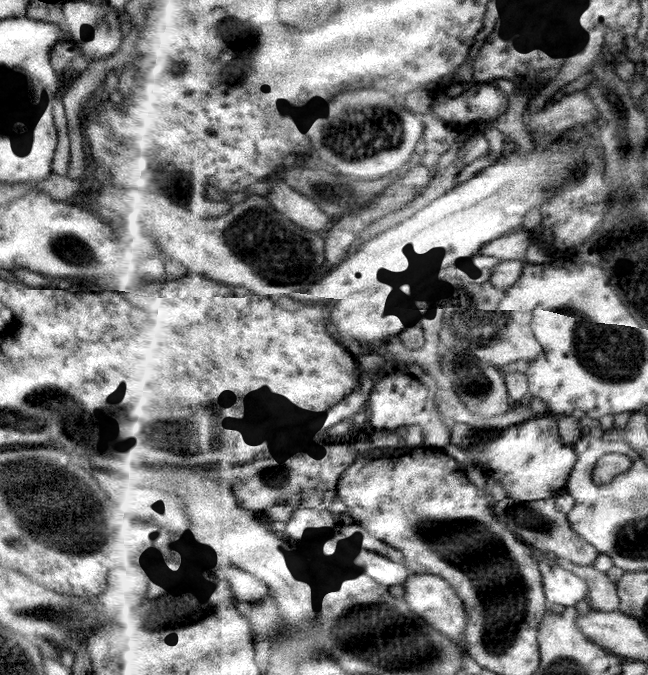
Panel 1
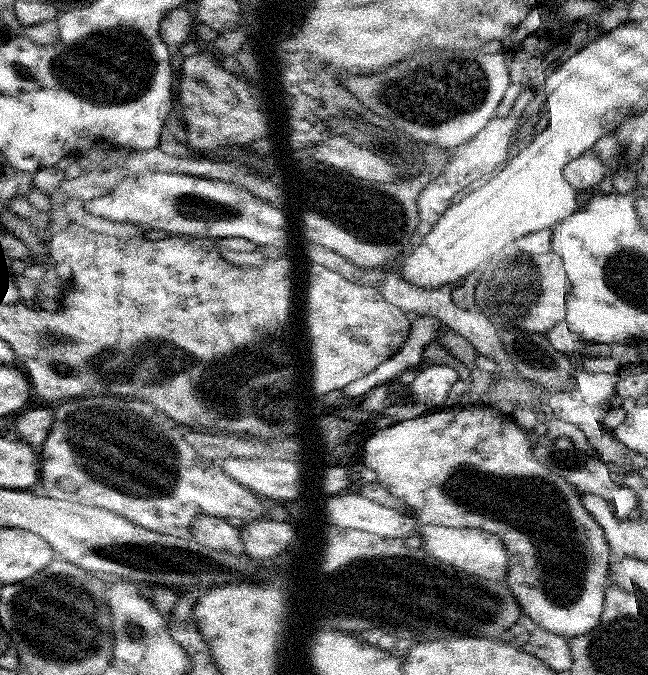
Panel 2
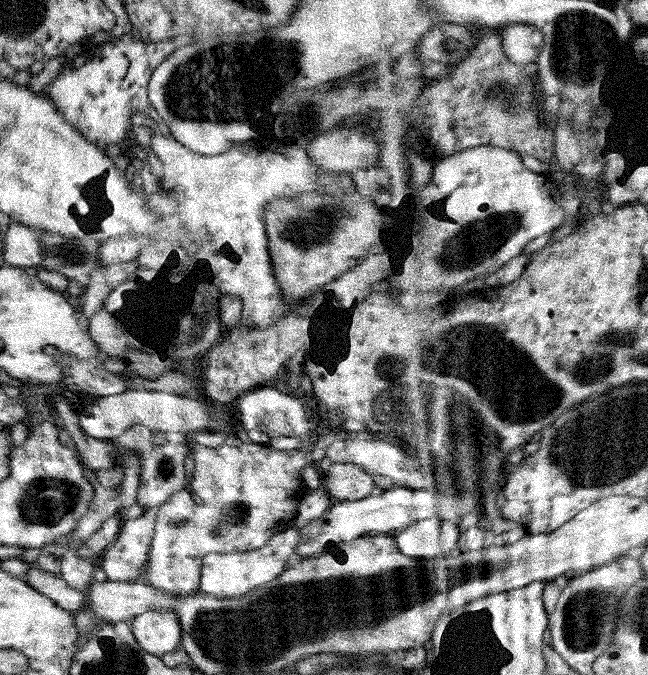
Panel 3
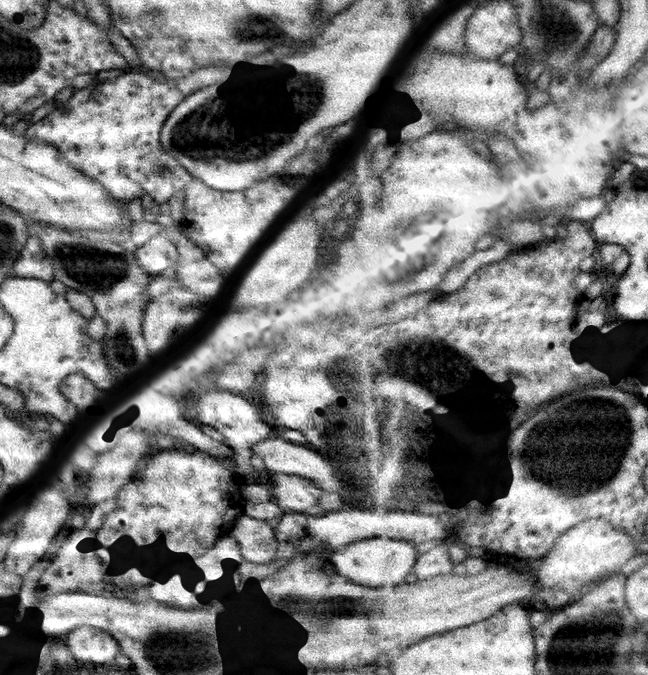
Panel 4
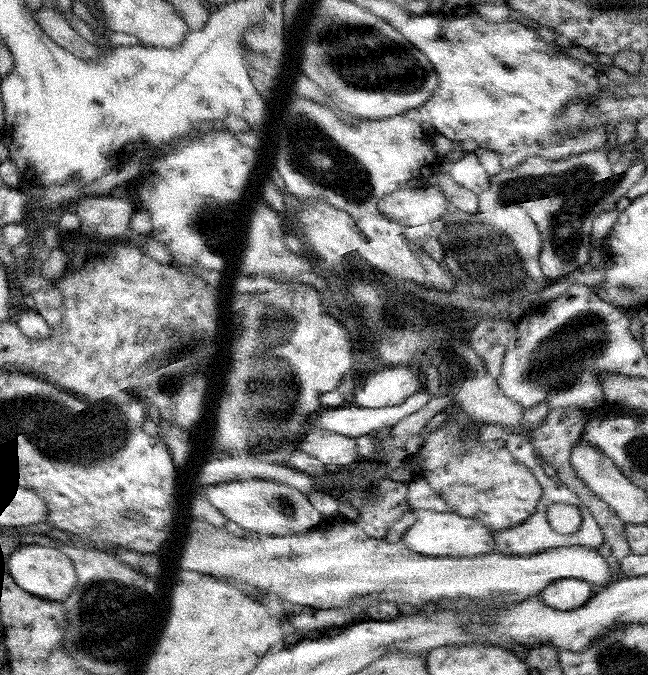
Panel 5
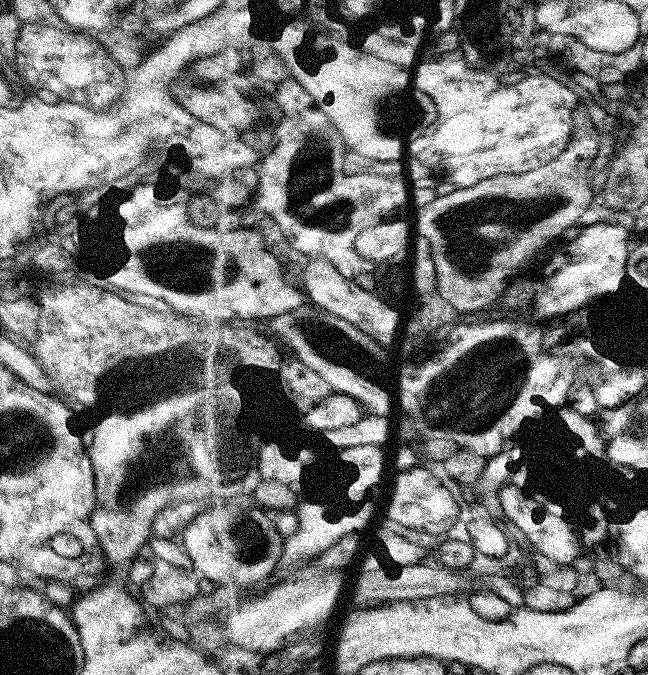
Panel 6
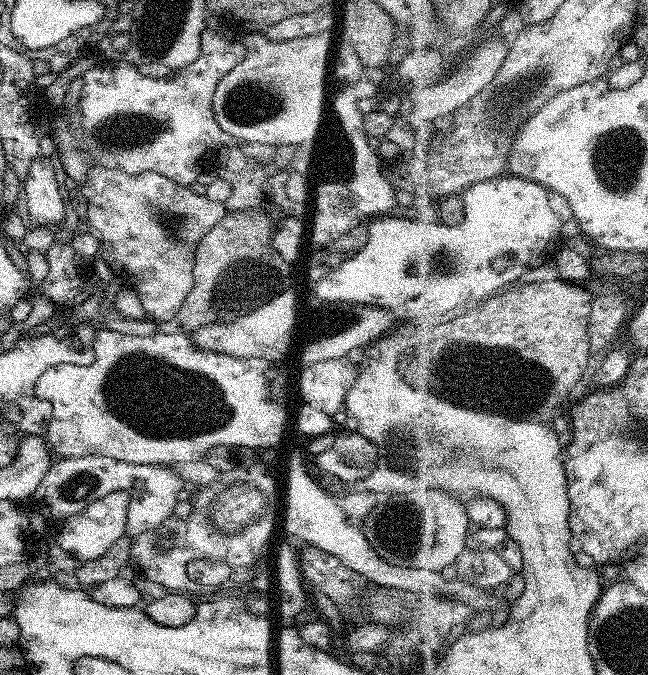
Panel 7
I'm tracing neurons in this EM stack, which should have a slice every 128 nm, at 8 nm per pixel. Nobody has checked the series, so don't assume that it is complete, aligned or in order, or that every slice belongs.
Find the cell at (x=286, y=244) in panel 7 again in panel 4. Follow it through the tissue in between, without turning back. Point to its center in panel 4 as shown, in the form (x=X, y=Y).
(x=201, y=277)

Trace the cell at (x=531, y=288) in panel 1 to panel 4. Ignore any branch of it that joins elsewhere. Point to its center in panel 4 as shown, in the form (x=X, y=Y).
(x=49, y=340)

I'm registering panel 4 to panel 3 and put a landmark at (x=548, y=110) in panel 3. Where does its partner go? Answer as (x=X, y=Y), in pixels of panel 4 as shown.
(x=515, y=100)

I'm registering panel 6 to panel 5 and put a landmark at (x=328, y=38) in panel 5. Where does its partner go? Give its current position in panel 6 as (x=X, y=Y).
(x=357, y=93)

